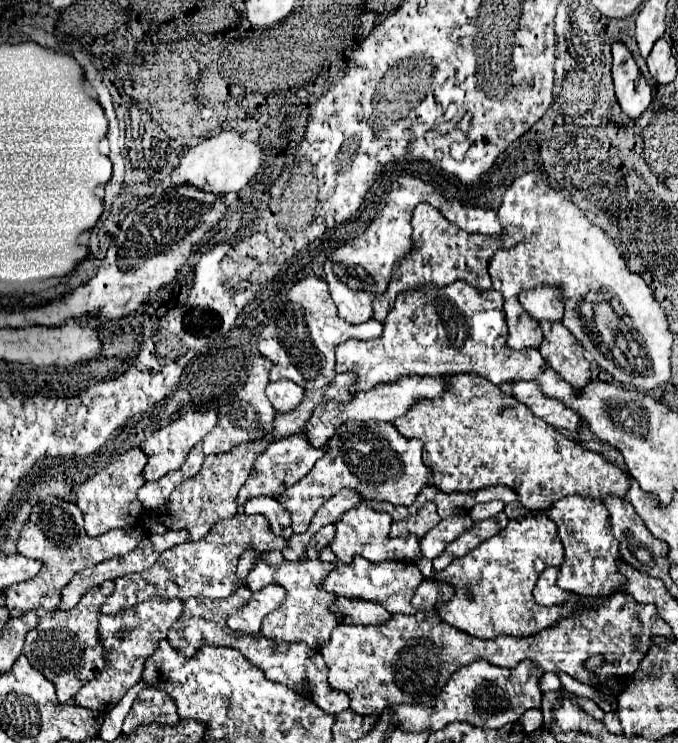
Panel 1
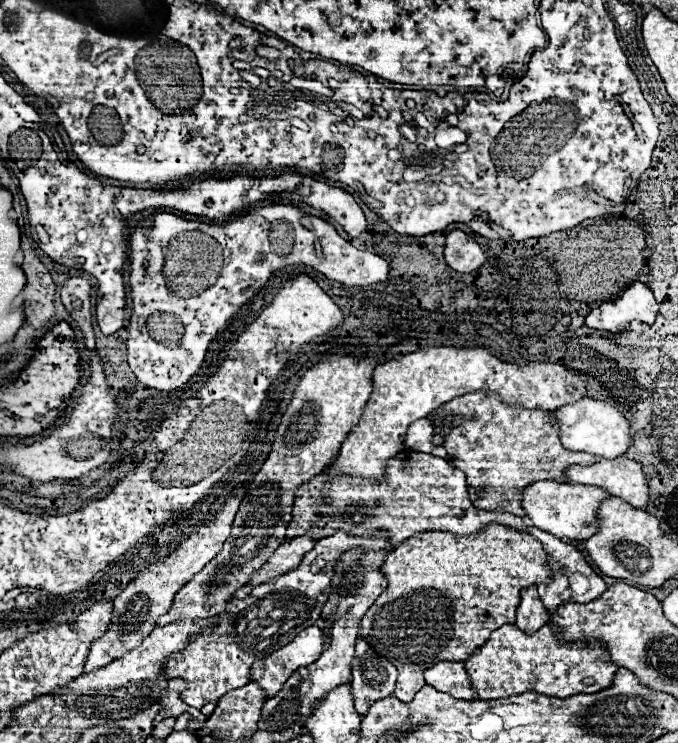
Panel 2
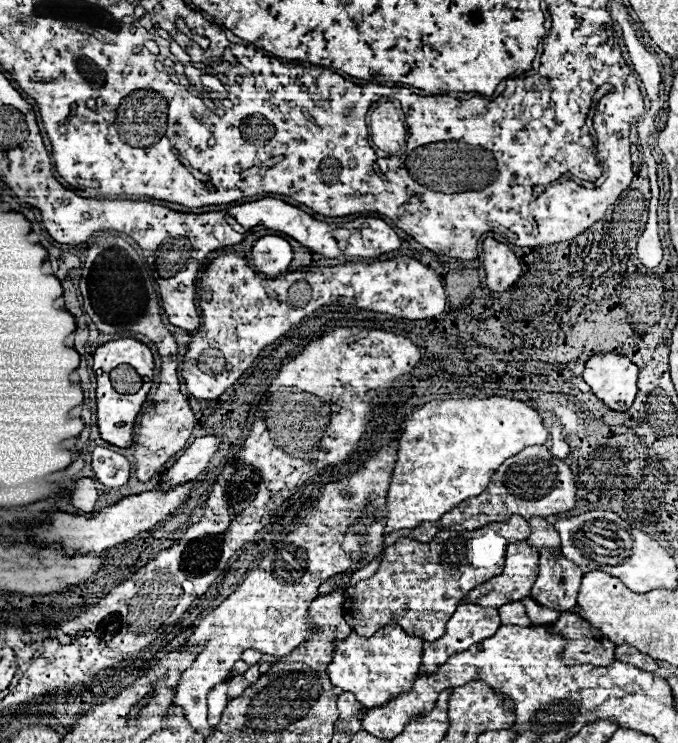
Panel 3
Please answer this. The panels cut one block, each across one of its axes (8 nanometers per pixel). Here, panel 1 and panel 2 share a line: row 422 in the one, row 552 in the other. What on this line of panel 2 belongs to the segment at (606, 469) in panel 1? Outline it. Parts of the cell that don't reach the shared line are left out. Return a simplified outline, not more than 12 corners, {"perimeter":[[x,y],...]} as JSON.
{"perimeter":[[494,522],[422,533],[384,562],[360,636],[412,702],[464,662],[520,590],[550,582],[536,538]]}

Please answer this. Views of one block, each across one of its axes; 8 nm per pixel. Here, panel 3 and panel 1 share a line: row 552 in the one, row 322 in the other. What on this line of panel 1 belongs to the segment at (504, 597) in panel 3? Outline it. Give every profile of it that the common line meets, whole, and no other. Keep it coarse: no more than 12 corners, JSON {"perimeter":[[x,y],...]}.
{"perimeter":[[518,298],[504,300],[508,346],[540,348],[540,324],[520,308]]}

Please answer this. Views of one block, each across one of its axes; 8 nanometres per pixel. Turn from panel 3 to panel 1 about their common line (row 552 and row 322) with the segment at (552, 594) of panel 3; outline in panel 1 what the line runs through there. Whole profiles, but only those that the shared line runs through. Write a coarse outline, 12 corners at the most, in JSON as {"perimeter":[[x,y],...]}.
{"perimeter":[[540,322],[540,353],[580,392],[590,362],[562,322]]}

